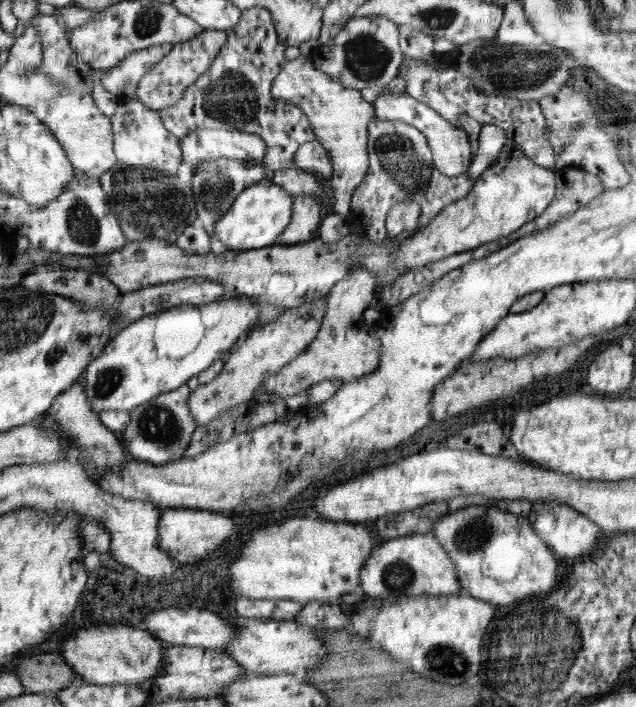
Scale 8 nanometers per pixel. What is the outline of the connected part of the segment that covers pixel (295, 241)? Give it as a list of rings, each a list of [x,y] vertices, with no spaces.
[[[299,196],[295,198],[294,213],[291,224],[284,230],[280,245],[299,245],[316,238],[319,226],[326,214],[319,202],[313,196]]]

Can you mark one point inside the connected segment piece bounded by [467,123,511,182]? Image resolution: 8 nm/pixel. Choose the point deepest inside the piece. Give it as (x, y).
(493, 140)

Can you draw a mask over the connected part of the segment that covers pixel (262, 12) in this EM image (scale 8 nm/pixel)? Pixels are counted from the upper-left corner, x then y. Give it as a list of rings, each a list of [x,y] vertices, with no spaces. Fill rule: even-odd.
[[[250,7],[243,10],[238,24],[226,29],[225,33],[227,34],[226,44],[214,57],[208,69],[184,89],[185,98],[178,100],[170,107],[160,109],[158,114],[162,116],[167,129],[179,139],[188,136],[189,132],[196,131],[196,129],[220,129],[256,134],[268,146],[266,158],[262,164],[266,169],[272,172],[294,167],[296,151],[302,144],[314,141],[317,135],[307,115],[300,107],[288,100],[276,100],[271,93],[275,78],[282,72],[288,60],[284,55],[287,46],[279,41],[278,29],[270,11],[262,7]]]

